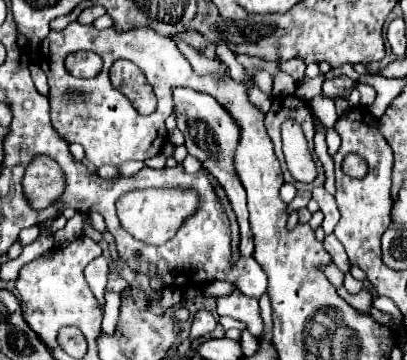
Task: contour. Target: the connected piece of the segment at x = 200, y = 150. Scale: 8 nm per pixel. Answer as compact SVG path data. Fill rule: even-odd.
M175 88L173 98L175 98L175 112L177 112L177 128L185 136L187 152L191 156L195 156L203 164L203 168L225 190L225 194L231 202L231 208L237 216L237 224L239 224L239 256L249 258L253 254L253 236L251 236L249 224L246 191L243 190L243 184L239 182L239 176L235 174L235 164L233 164L235 162L233 160L235 158L235 146L239 144L239 124L209 94L195 92L191 88Z

